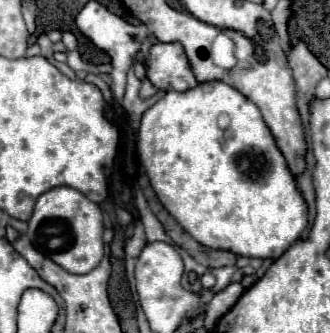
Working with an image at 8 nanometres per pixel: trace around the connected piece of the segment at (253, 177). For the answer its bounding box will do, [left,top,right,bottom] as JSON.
[138,81,308,259]

